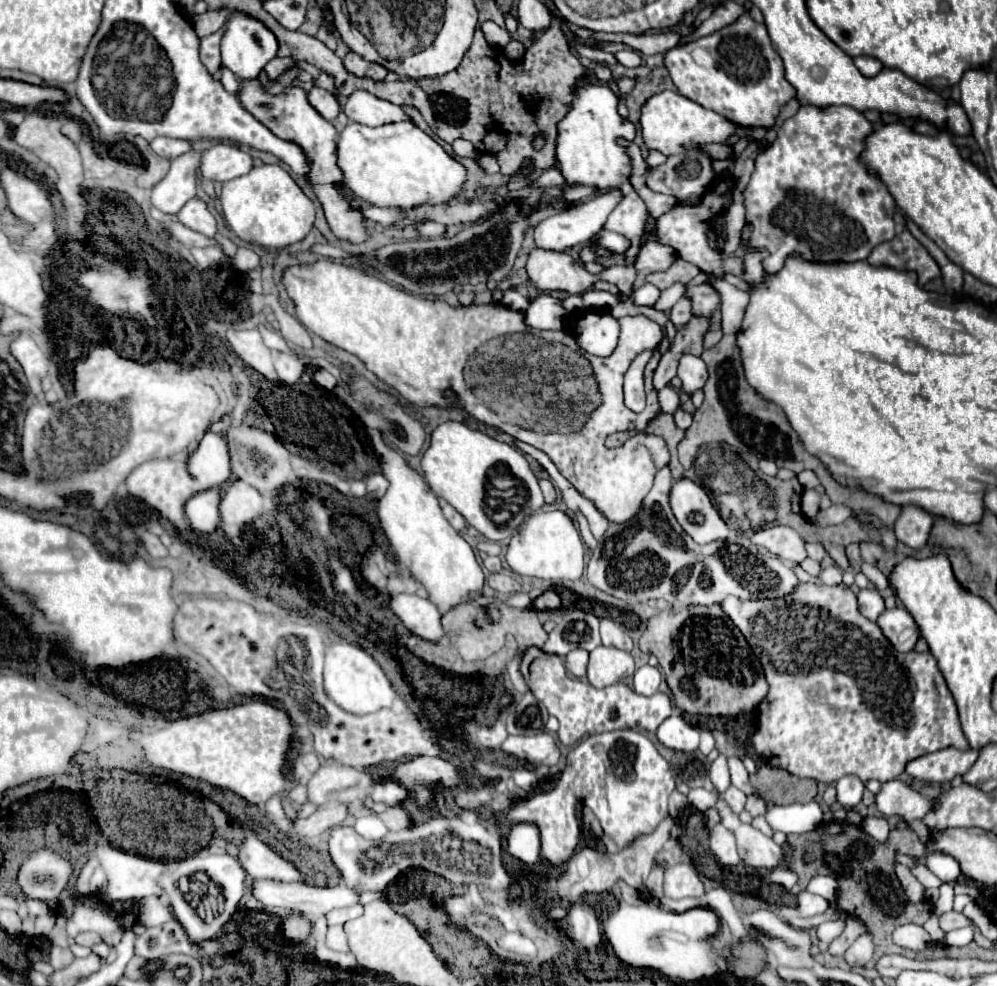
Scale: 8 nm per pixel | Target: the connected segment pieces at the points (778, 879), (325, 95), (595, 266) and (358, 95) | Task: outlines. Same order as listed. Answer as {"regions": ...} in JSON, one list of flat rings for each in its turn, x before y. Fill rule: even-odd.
{"regions":[[[781,867,781,869,773,869,769,873,769,883,777,883,785,889,791,889,795,883,797,883,797,873,787,869,787,867]],[[313,87,309,91,309,103,315,107,315,111,325,117,325,119,335,119,339,113,341,113,341,107,339,107,339,101,333,93,321,89,321,87]],[[593,237,593,239,589,241,589,245,579,251,579,261,581,261,581,265,583,265,589,273,599,273,599,271,605,269,603,263,601,263,603,257,597,255,597,249,599,249,599,241,597,241,597,237]],[[355,91,351,97,347,97,347,103,343,105,343,113,349,117,349,121,369,127,411,121,411,117,403,111,403,107,377,99,367,91]]]}

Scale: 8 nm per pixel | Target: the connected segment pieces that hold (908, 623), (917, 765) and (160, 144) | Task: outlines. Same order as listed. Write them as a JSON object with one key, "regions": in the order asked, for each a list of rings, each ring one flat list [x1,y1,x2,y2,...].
{"regions":[[[895,607,895,609,887,609,877,625,881,627,883,635,891,641,891,645,897,649,897,651,911,651,917,643,917,637,919,637,919,629,917,629,917,623,915,619,911,617,911,613,907,609,901,609,901,607]],[[947,747,909,761,905,773,919,781,949,783,953,777,965,775,975,765,975,761,977,761,977,751,973,749,961,751,955,747]],[[157,137,151,141,151,149,161,155,167,157,169,161,173,161,175,157,183,155,185,151,189,151,193,147,191,139,173,139,173,137]]]}

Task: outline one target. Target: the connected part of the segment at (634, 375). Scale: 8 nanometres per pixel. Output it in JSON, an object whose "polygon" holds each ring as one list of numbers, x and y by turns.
{"polygon":[[643,351,641,355,637,355,637,359,631,363,631,367,625,375,625,405,635,413,641,413,645,409,644,370,645,363,649,361,651,355,653,355,653,351]]}

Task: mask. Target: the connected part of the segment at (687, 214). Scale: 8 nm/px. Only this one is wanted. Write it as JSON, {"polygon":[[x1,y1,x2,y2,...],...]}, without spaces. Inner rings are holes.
{"polygon":[[719,179,713,187,709,187,709,191,705,193,705,197,701,199,701,203,697,207,681,207,677,205,673,211,669,211,667,215,663,215,655,225,657,225,657,237,661,243,671,245,675,249,675,253,697,265,701,271,705,273,715,273,715,275,723,275,723,273,733,273,733,275,741,275,743,271,743,259,741,259,741,251,735,251,731,257,725,257,713,249,709,249,707,245,707,229,709,229,709,221,729,209,733,197,731,197,731,189,733,189,733,181,725,181]]}

